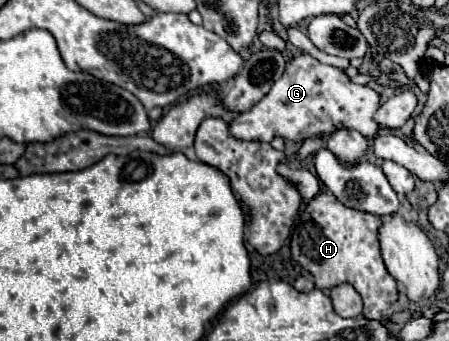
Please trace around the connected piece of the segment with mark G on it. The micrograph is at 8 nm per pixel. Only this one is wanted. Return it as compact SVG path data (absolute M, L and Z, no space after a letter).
M300 52L288 62L282 78L274 82L270 92L250 112L238 114L228 124L228 132L232 138L244 142L270 142L274 136L302 142L306 136L332 134L338 128L358 130L366 138L374 138L378 124L372 116L378 106L380 96L372 88L352 84L342 70Z

